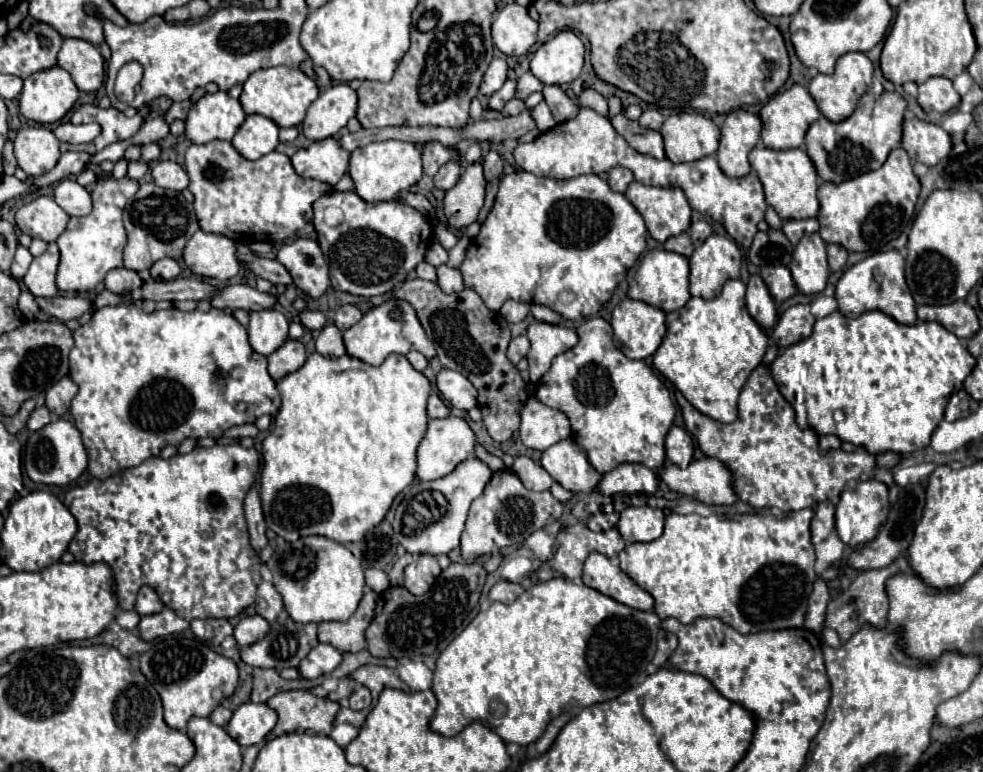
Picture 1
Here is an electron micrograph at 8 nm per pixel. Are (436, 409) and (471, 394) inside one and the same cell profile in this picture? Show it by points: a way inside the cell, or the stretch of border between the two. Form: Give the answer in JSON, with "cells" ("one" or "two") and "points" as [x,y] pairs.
{"cells":"two","points":[[439,394],[450,405],[450,407]]}

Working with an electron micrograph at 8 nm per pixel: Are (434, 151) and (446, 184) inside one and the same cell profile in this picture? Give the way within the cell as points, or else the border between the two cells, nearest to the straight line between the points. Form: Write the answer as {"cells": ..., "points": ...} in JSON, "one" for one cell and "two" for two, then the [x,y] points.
{"cells":"two","points":[[433,178],[446,162],[450,162],[450,160],[460,162]]}

